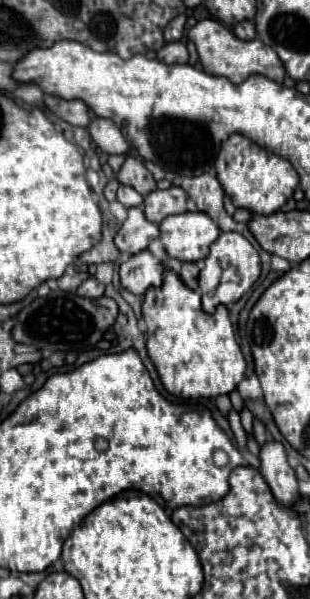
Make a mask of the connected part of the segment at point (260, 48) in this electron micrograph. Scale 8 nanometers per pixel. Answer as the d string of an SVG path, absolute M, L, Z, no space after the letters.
M201 19L195 27L189 29L189 39L197 47L203 69L211 75L227 77L231 83L243 83L249 75L265 75L271 81L283 83L283 77L285 77L283 63L279 61L277 53L269 45L265 45L259 39L241 41L239 37L235 37L235 33L229 27L225 27L217 19Z

